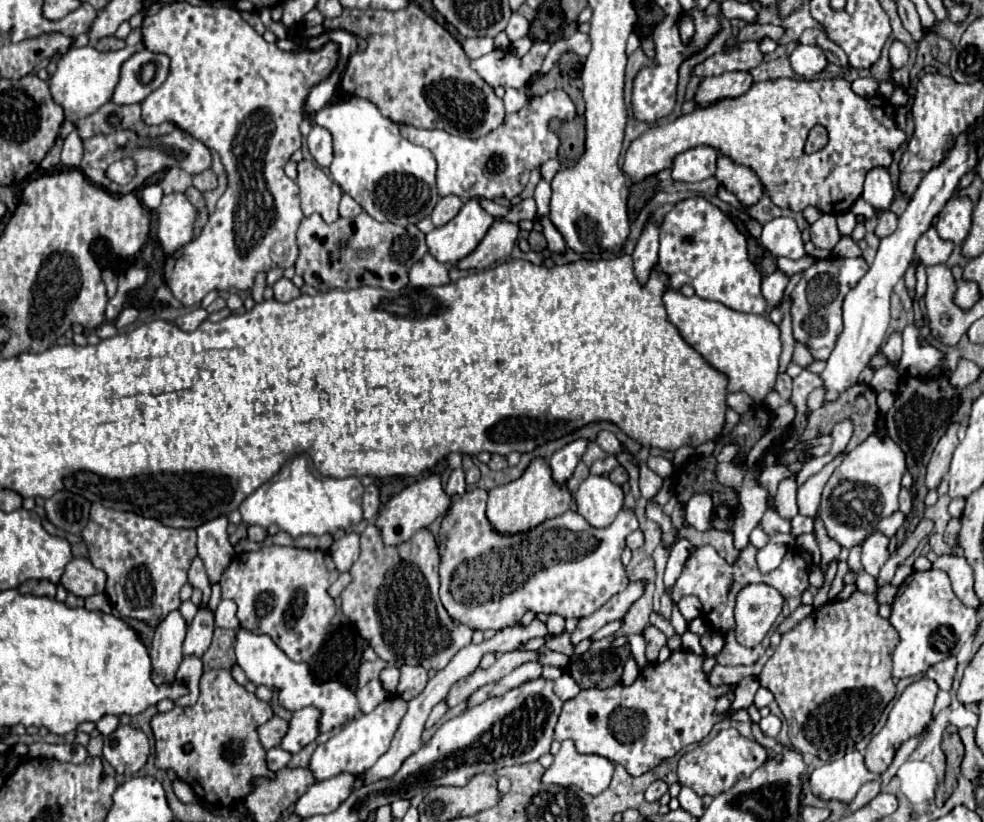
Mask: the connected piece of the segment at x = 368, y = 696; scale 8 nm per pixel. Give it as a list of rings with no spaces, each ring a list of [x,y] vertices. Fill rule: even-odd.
[[[372,679],[362,689],[356,691],[356,697],[358,697],[360,711],[362,713],[370,713],[374,707],[378,707],[382,701],[386,701],[390,697],[390,691],[386,691],[382,687],[380,679]]]

